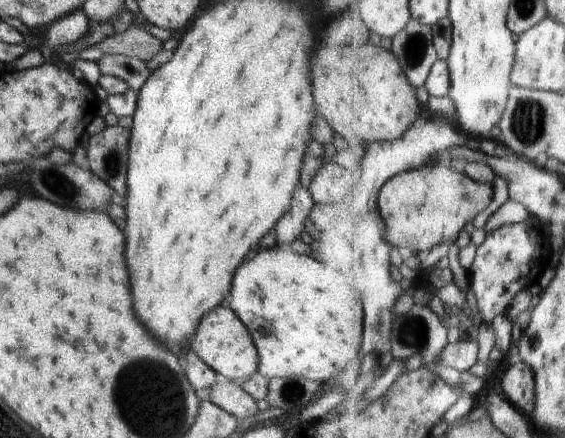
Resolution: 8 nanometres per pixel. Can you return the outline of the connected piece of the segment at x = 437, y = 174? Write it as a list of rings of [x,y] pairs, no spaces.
[[[438,162],[425,164],[419,170],[411,170],[411,172],[394,176],[386,182],[380,193],[380,209],[387,223],[388,241],[399,249],[410,248],[416,254],[429,252],[439,244],[455,244],[461,232],[470,230],[473,220],[493,202],[493,196],[495,196],[495,190],[492,184],[476,181],[467,172],[462,173],[461,170],[441,166]]]

